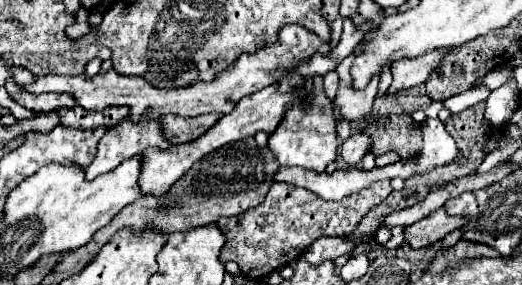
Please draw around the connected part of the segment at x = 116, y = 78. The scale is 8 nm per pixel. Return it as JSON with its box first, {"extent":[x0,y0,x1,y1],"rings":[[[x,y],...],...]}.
{"extent":[21,25,331,123],"rings":[[[285,25],[277,33],[277,43],[269,43],[251,55],[241,55],[237,63],[233,63],[227,71],[219,73],[209,83],[197,81],[195,85],[189,85],[183,89],[155,89],[151,83],[147,83],[141,77],[123,77],[123,75],[115,73],[113,69],[109,69],[109,71],[99,71],[99,75],[95,75],[91,79],[85,75],[79,75],[79,77],[37,75],[31,85],[21,85],[21,87],[27,89],[29,93],[67,93],[67,95],[73,95],[77,99],[77,105],[81,105],[89,111],[103,111],[107,107],[127,105],[129,107],[129,121],[133,121],[133,123],[141,121],[141,115],[147,109],[153,109],[153,111],[149,111],[149,117],[155,117],[155,119],[161,115],[167,115],[167,113],[181,115],[181,117],[195,117],[201,113],[215,111],[215,113],[225,115],[225,113],[233,111],[233,107],[239,103],[241,97],[269,87],[271,83],[281,79],[287,73],[287,69],[297,67],[299,63],[303,63],[305,59],[309,59],[317,51],[329,53],[331,41],[325,43],[323,39],[317,39],[317,35],[313,35],[311,31],[305,31],[305,27]]]}

